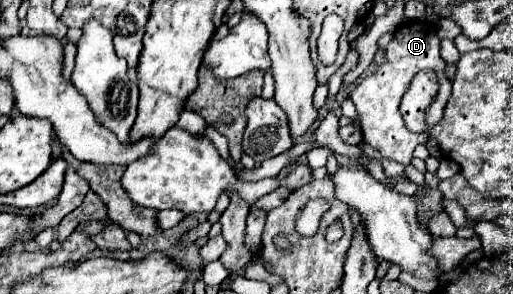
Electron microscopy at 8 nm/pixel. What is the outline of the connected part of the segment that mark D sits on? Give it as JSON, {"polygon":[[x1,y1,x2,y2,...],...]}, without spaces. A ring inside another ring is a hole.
{"polygon":[[414,22,414,24,404,24,394,32,394,38,390,40,390,44,386,46,384,52,384,62,378,64,370,74,366,74,350,92,352,94,352,102,356,106,356,112,360,116,360,126,362,126,362,136,364,142,370,144,372,148,376,148,384,158,400,162,404,166,410,164,412,160,412,152,418,144,424,144,429,139,429,135,425,133,414,134,404,126,402,114,398,110,400,100,404,96,404,92,410,86,410,80,416,72,430,68,436,72,438,80,440,80,440,92,432,104,426,110,426,123,429,127,434,126,442,119,444,106,450,98,452,92,452,82,444,76,444,68,446,62,442,62,440,58,440,38,436,36,436,26,428,22]]}

